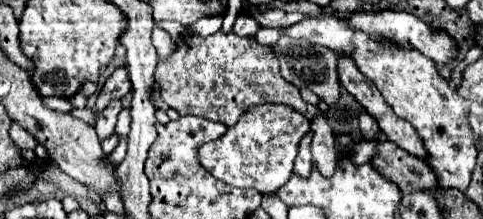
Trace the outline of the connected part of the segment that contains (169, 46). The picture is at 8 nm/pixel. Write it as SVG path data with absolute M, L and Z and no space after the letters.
M157 23L153 28L152 42L160 60L168 58L176 50L175 41Z

